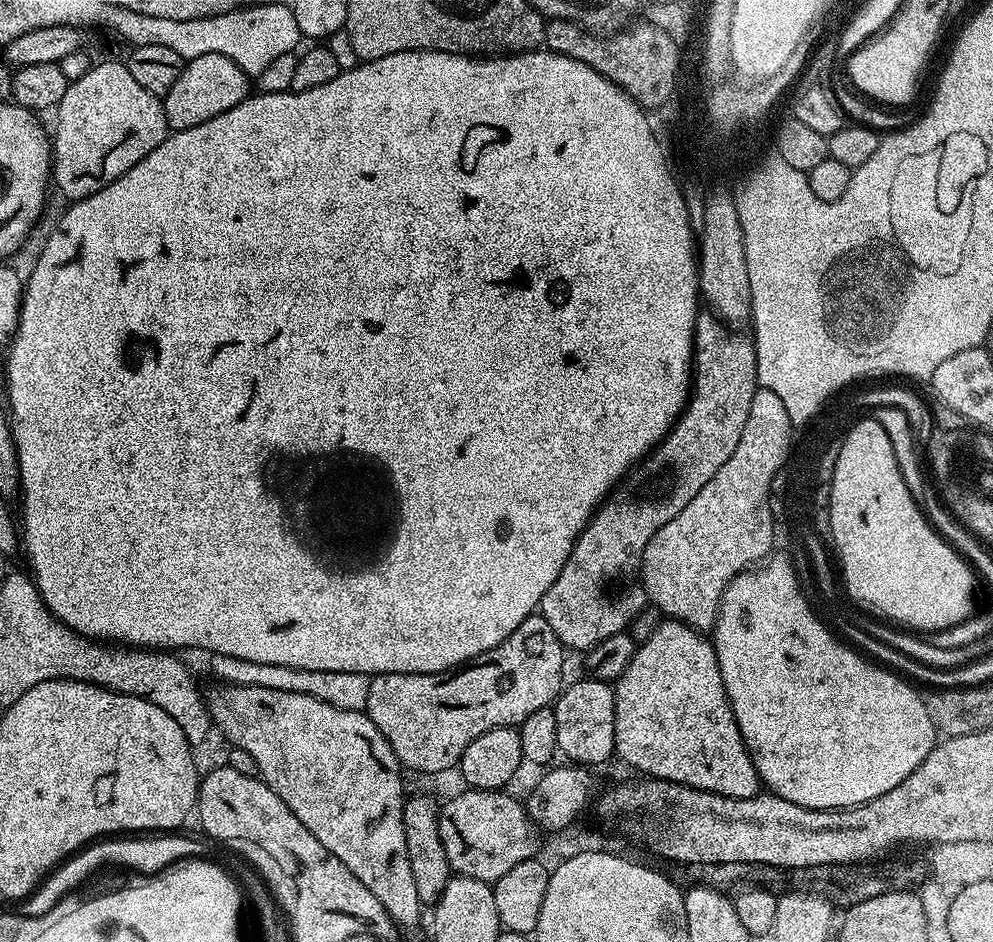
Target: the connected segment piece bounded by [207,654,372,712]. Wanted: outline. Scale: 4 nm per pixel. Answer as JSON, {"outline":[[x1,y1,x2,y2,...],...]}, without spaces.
{"outline":[[209,655,208,668,228,686,266,686,270,690,286,690,298,694,310,694,322,702,342,710,364,712,370,698,372,676,366,672,323,672,322,670,298,670,290,666,270,666,262,662,246,662,233,656]]}

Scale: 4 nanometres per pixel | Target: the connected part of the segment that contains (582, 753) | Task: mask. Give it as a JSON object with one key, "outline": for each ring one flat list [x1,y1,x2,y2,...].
{"outline":[[583,678,561,691,554,704,558,722,558,749,569,756,569,761,581,766,604,764,613,759,616,751,614,742,614,706,616,693,613,685,606,680]]}

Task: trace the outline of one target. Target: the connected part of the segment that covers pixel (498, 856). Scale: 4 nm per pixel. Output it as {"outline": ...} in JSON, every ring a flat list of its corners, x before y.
{"outline":[[473,788,463,790,453,800,443,802,439,809,437,828,441,834,441,840,446,850,446,858,449,860,451,871,458,876,478,878,482,882,493,885,502,874,514,870,518,862,531,860,537,855,540,848,541,829,533,823,528,816,525,805,514,797,507,796,504,790,489,790,487,788]]}

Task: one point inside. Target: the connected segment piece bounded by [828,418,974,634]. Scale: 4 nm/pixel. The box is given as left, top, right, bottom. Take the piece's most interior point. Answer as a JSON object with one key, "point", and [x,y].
{"point":[891,559]}

